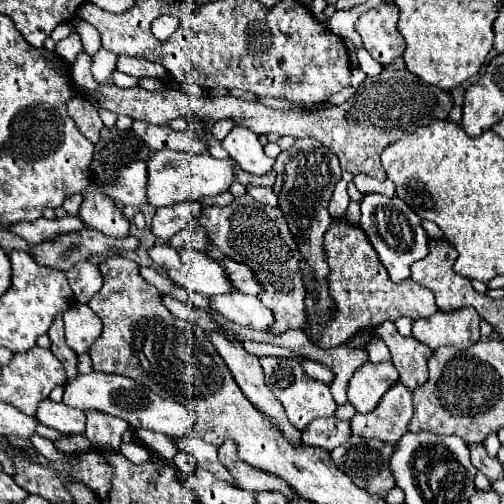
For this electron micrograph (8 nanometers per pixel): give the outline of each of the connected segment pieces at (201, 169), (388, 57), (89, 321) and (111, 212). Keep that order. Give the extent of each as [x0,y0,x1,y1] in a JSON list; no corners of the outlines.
[[146,150,234,208],[356,4,404,66],[64,302,102,352],[78,194,128,238]]

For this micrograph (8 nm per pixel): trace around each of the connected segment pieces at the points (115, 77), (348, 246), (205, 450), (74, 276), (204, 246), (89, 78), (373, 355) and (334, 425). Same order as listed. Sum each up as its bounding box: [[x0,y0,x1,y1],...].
[[112,70,138,88],[314,218,438,350],[176,436,234,484],[68,260,102,302],[168,224,208,252],[72,52,98,90],[368,342,390,362],[302,418,350,450]]

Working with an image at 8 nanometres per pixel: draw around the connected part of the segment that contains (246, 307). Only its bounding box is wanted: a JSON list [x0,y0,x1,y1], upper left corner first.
[208,292,272,330]

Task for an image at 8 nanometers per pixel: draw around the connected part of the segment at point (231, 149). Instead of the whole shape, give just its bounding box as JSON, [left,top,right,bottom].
[222,126,274,176]

